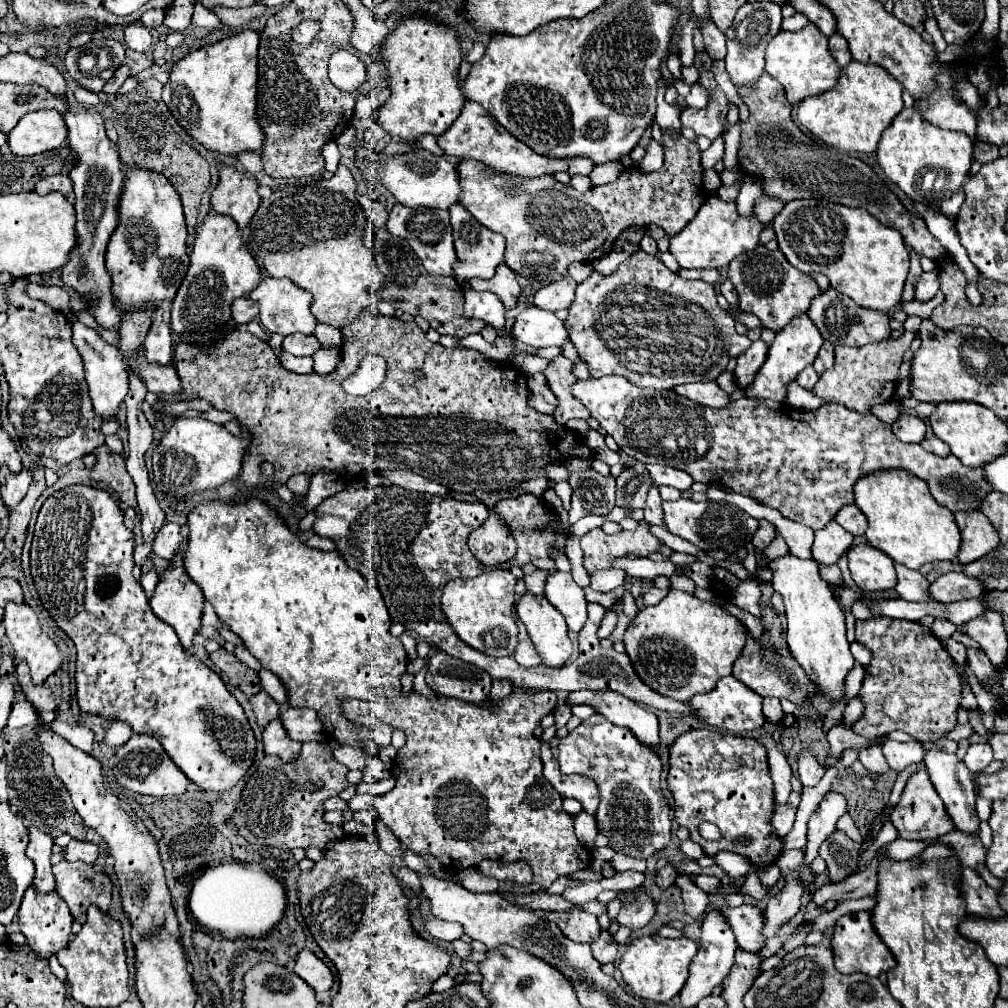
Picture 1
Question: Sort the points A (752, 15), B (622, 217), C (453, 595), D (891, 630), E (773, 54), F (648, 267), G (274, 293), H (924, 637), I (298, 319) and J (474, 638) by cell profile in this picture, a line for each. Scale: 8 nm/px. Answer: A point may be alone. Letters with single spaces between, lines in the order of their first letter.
A
B
C J
D H
E
F
G I

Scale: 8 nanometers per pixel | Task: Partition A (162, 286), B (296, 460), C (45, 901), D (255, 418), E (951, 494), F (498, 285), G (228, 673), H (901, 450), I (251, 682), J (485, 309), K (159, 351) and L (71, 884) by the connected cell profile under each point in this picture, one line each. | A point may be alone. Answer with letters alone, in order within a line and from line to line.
A
B D
C
E H
F
G I
J
K
L

